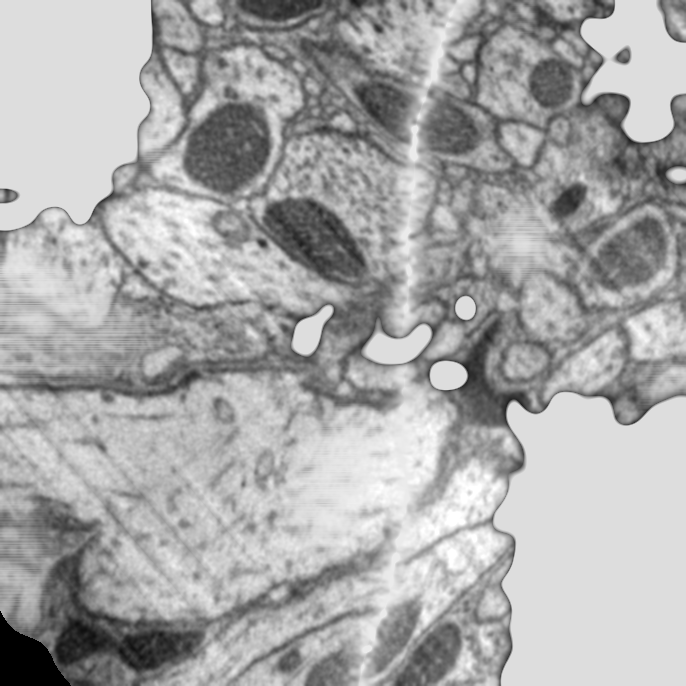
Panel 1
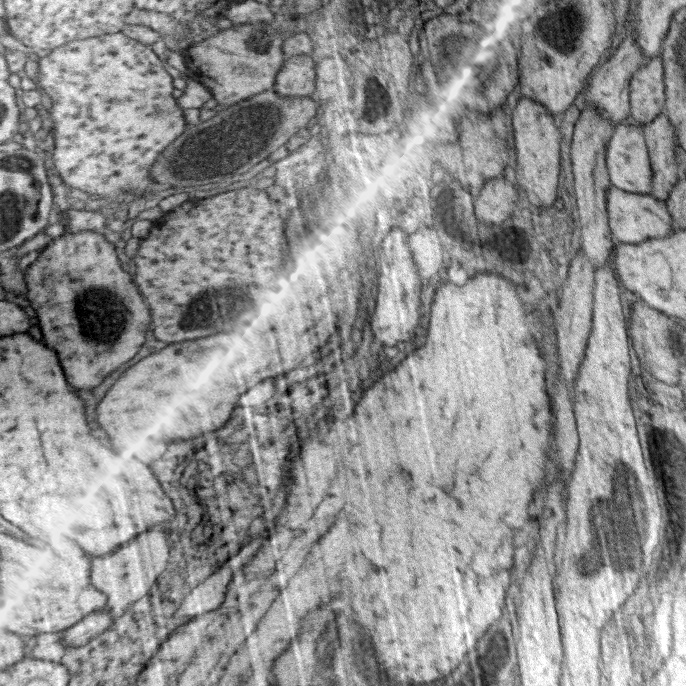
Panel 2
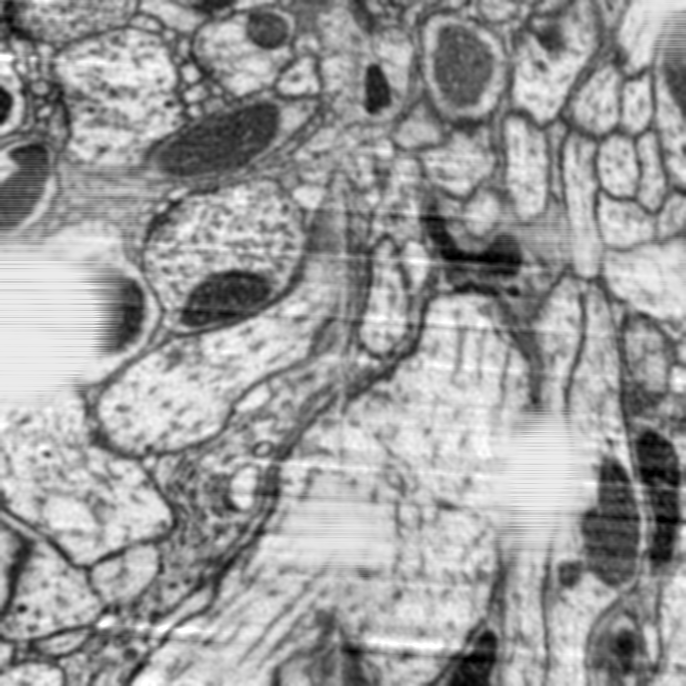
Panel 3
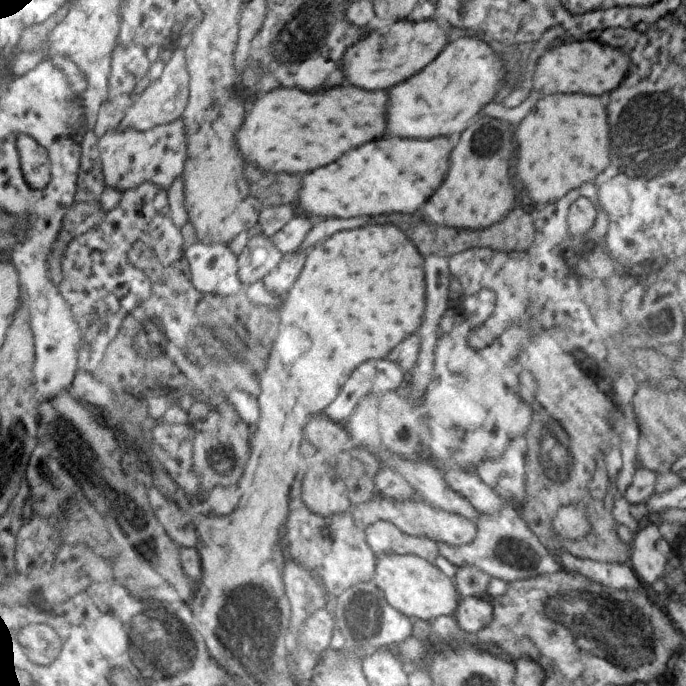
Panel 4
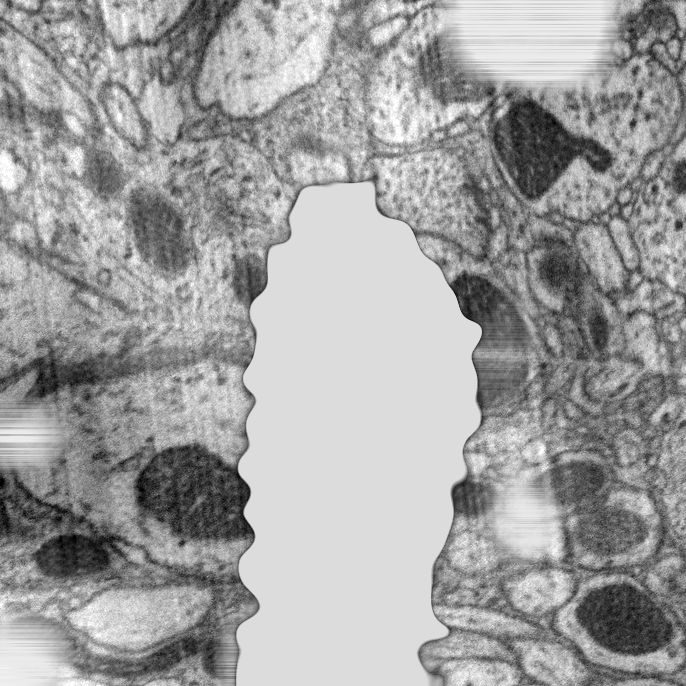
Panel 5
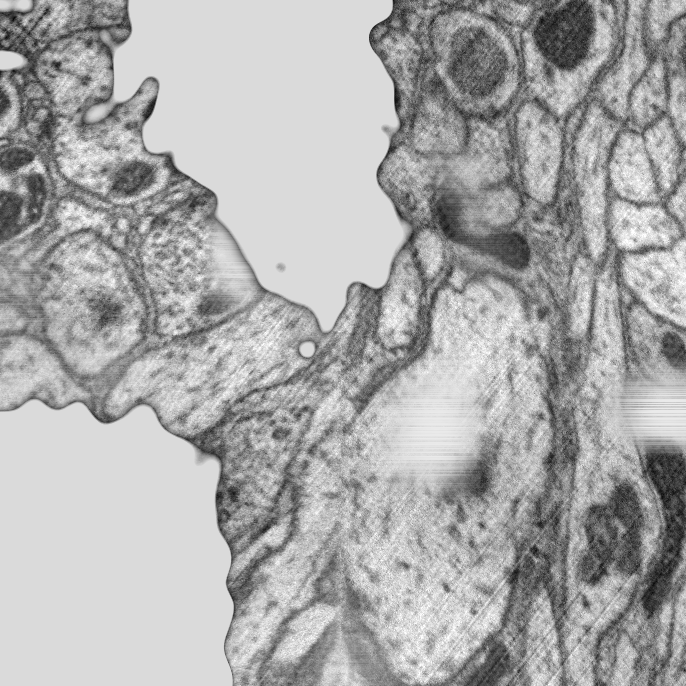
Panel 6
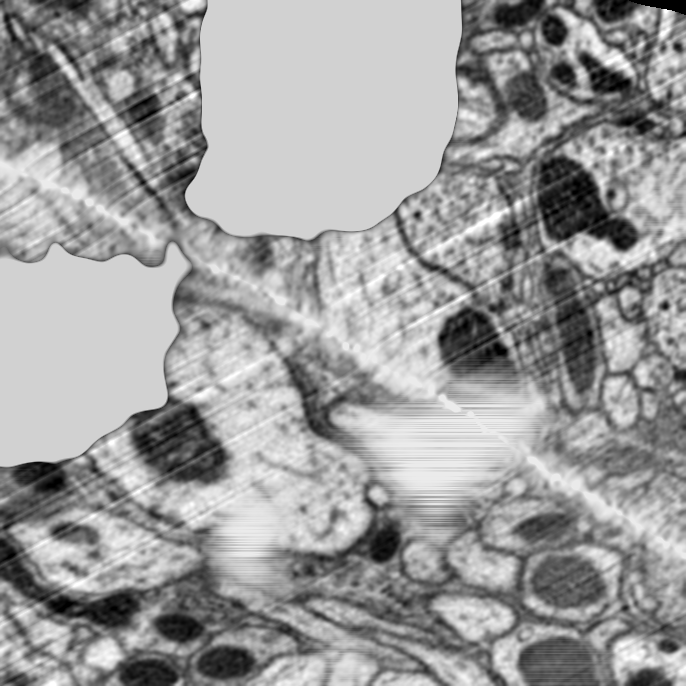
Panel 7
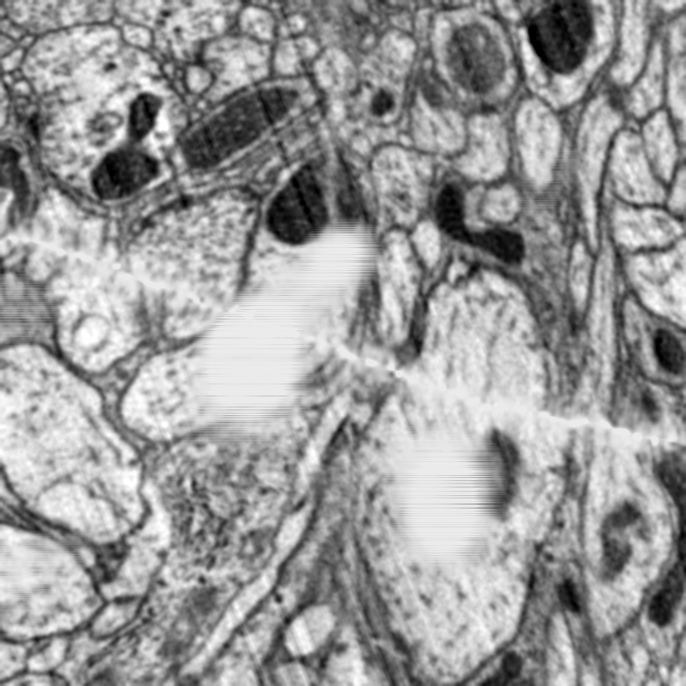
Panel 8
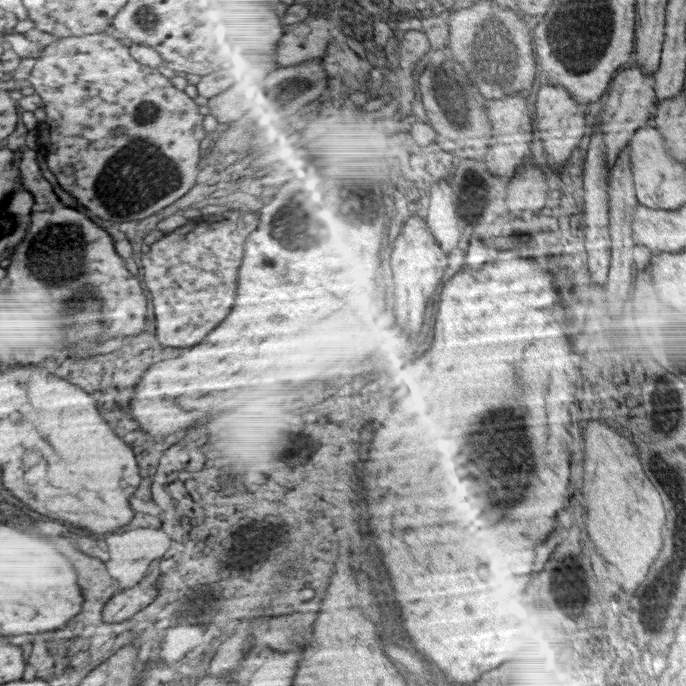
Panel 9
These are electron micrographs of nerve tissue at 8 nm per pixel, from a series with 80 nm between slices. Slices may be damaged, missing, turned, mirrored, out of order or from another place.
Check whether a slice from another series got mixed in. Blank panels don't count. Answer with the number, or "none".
4

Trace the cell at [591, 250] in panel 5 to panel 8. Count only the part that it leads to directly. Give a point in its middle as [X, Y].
[242, 61]

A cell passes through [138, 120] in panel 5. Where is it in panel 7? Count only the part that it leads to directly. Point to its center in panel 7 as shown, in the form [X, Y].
[166, 34]

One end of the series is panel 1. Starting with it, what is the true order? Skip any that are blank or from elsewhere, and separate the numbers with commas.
1, 3, 2, 6, 8, 7, 9, 5

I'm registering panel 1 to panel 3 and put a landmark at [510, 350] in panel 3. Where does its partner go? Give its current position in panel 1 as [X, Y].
[438, 472]

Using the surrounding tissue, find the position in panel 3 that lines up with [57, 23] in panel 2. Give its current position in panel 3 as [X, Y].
[65, 15]

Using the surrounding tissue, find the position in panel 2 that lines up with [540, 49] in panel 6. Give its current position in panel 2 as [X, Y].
[545, 43]

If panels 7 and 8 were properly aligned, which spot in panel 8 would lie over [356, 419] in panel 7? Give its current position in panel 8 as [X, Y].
[400, 312]

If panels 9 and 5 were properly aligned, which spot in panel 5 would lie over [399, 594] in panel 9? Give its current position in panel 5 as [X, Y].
[96, 372]

